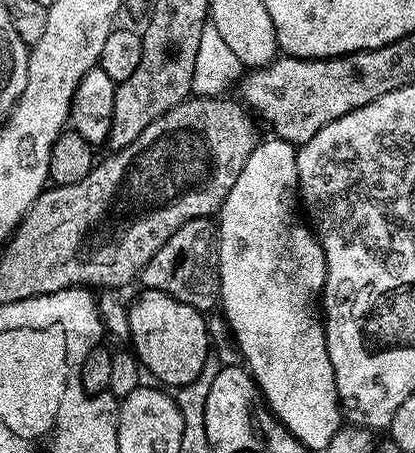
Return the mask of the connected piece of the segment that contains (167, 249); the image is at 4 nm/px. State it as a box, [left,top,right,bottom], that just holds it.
[141,218,219,312]

